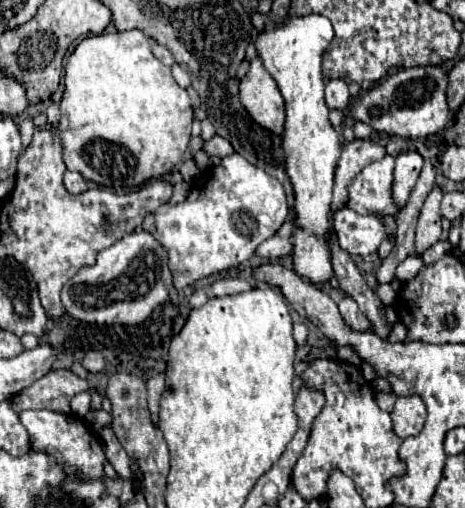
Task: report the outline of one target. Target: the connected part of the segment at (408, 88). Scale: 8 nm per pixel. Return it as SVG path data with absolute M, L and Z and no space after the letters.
M415 66L399 70L377 82L363 98L355 100L351 114L355 120L371 124L377 132L387 132L389 136L403 138L425 138L439 134L449 122L449 104L447 104L447 82L449 76L441 66Z

